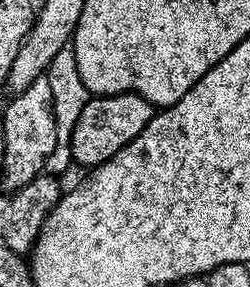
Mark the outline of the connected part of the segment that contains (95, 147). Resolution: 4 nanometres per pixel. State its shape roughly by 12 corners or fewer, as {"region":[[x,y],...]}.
{"region":[[137,94],[89,97],[74,124],[72,161],[110,160],[154,108]]}

